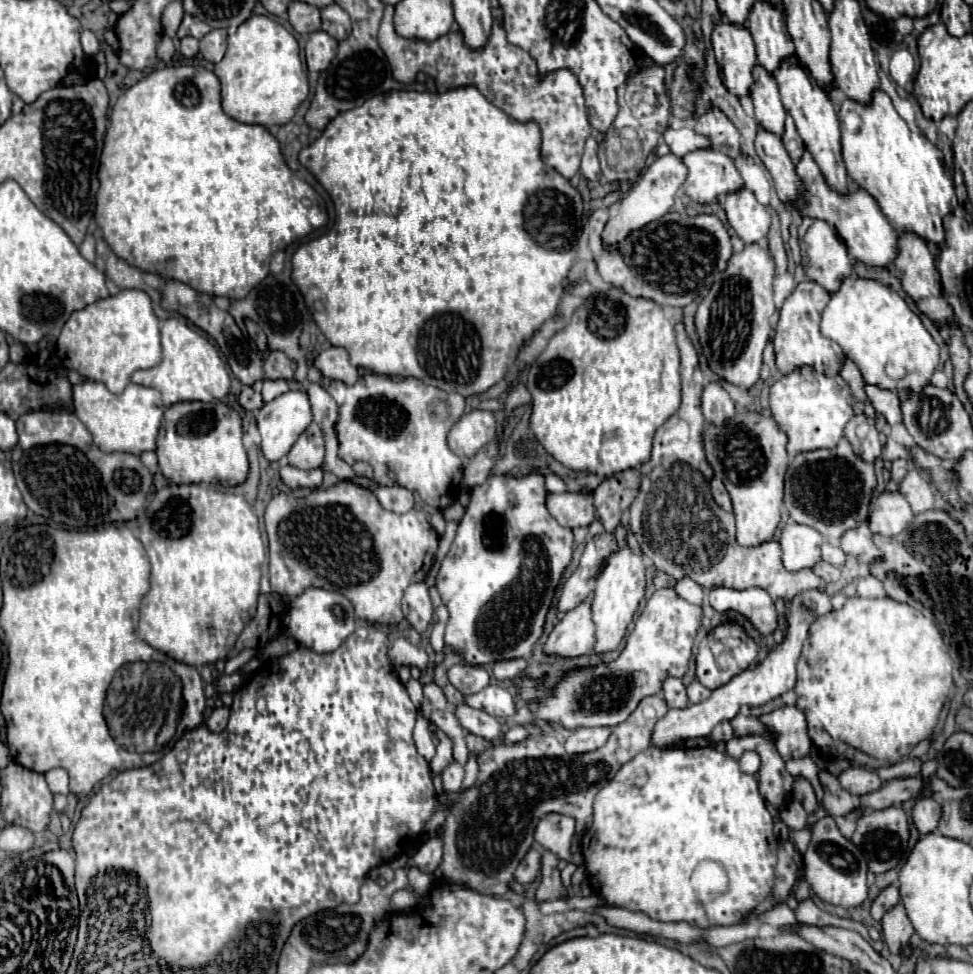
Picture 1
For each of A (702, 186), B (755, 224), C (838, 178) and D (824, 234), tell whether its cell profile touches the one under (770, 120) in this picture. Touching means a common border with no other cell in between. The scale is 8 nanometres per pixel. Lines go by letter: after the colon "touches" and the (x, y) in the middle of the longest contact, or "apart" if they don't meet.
A: apart
B: apart
C: touches (779, 94)
D: apart

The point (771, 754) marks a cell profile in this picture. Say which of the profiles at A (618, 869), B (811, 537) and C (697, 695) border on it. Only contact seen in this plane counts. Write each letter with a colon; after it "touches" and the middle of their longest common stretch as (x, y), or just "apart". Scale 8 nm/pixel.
A: touches (759, 792)
B: apart
C: apart

